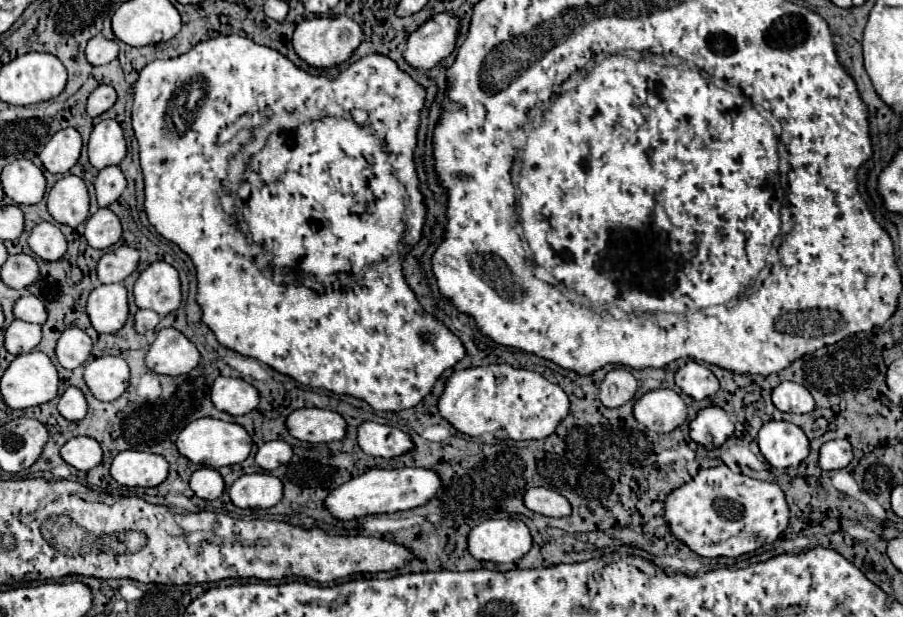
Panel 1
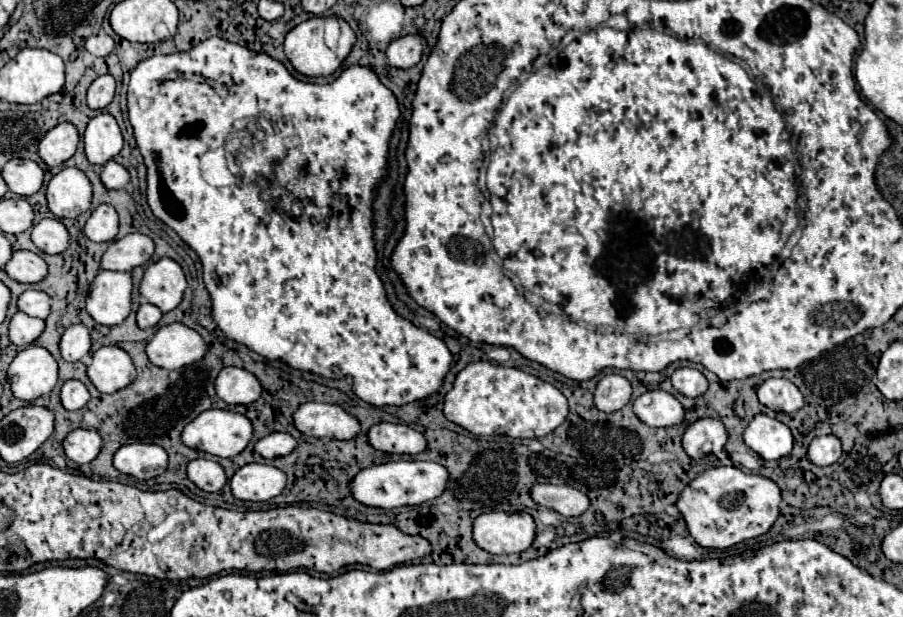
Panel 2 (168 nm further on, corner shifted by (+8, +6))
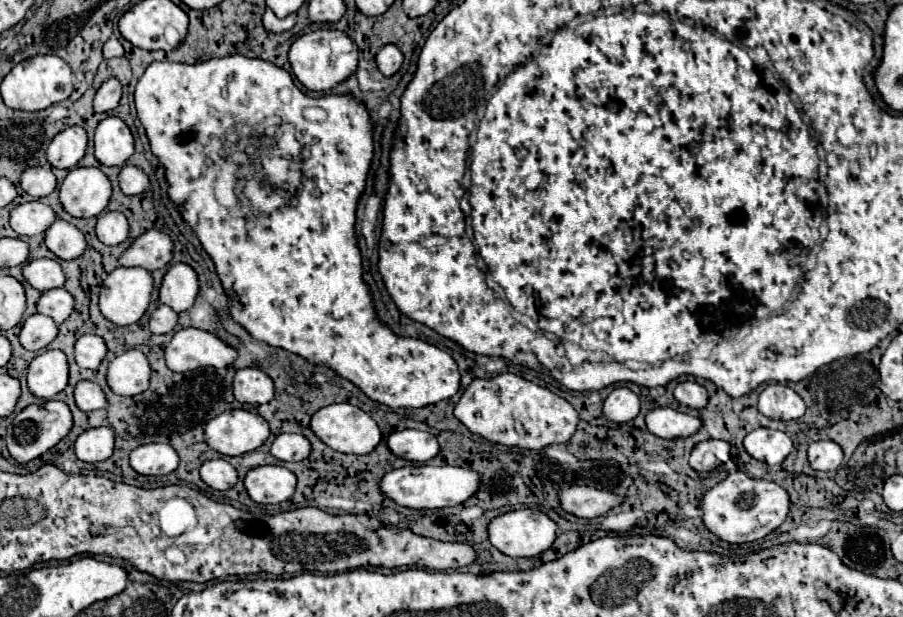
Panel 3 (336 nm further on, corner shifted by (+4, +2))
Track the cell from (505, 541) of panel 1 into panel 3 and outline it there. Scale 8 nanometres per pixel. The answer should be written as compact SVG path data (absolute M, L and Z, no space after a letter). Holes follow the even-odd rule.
M524 508L524 510L516 510L516 512L506 512L498 518L494 518L488 526L490 532L490 542L506 556L538 556L544 550L548 550L556 536L558 536L558 524L548 518L544 512L536 510L536 508Z

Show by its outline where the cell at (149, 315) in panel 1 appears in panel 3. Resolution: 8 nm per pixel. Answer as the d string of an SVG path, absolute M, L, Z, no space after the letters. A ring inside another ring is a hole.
M160 304L154 310L154 314L150 316L150 330L154 334L166 334L166 332L174 330L176 324L178 324L178 314L166 304Z

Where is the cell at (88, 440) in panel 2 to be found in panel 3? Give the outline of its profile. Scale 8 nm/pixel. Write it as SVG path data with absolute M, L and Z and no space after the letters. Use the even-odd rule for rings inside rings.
M110 426L86 430L76 440L76 456L82 462L108 460L112 452L114 452L114 430Z

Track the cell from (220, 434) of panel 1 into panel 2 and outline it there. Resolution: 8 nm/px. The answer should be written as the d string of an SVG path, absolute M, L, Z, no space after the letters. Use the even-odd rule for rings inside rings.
M206 410L186 424L180 434L184 446L220 458L240 454L248 446L250 438L250 420L230 410Z

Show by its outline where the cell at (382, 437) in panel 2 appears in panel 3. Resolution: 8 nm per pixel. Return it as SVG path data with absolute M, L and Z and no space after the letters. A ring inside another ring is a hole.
M400 430L390 434L388 448L396 456L410 462L428 462L440 450L436 436L430 432L420 432L420 430Z

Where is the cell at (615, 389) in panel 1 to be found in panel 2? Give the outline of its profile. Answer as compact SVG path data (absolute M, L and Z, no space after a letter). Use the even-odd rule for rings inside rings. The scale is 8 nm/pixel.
M606 374L596 390L594 390L594 402L596 408L602 412L616 412L620 410L632 396L632 386L622 374Z

